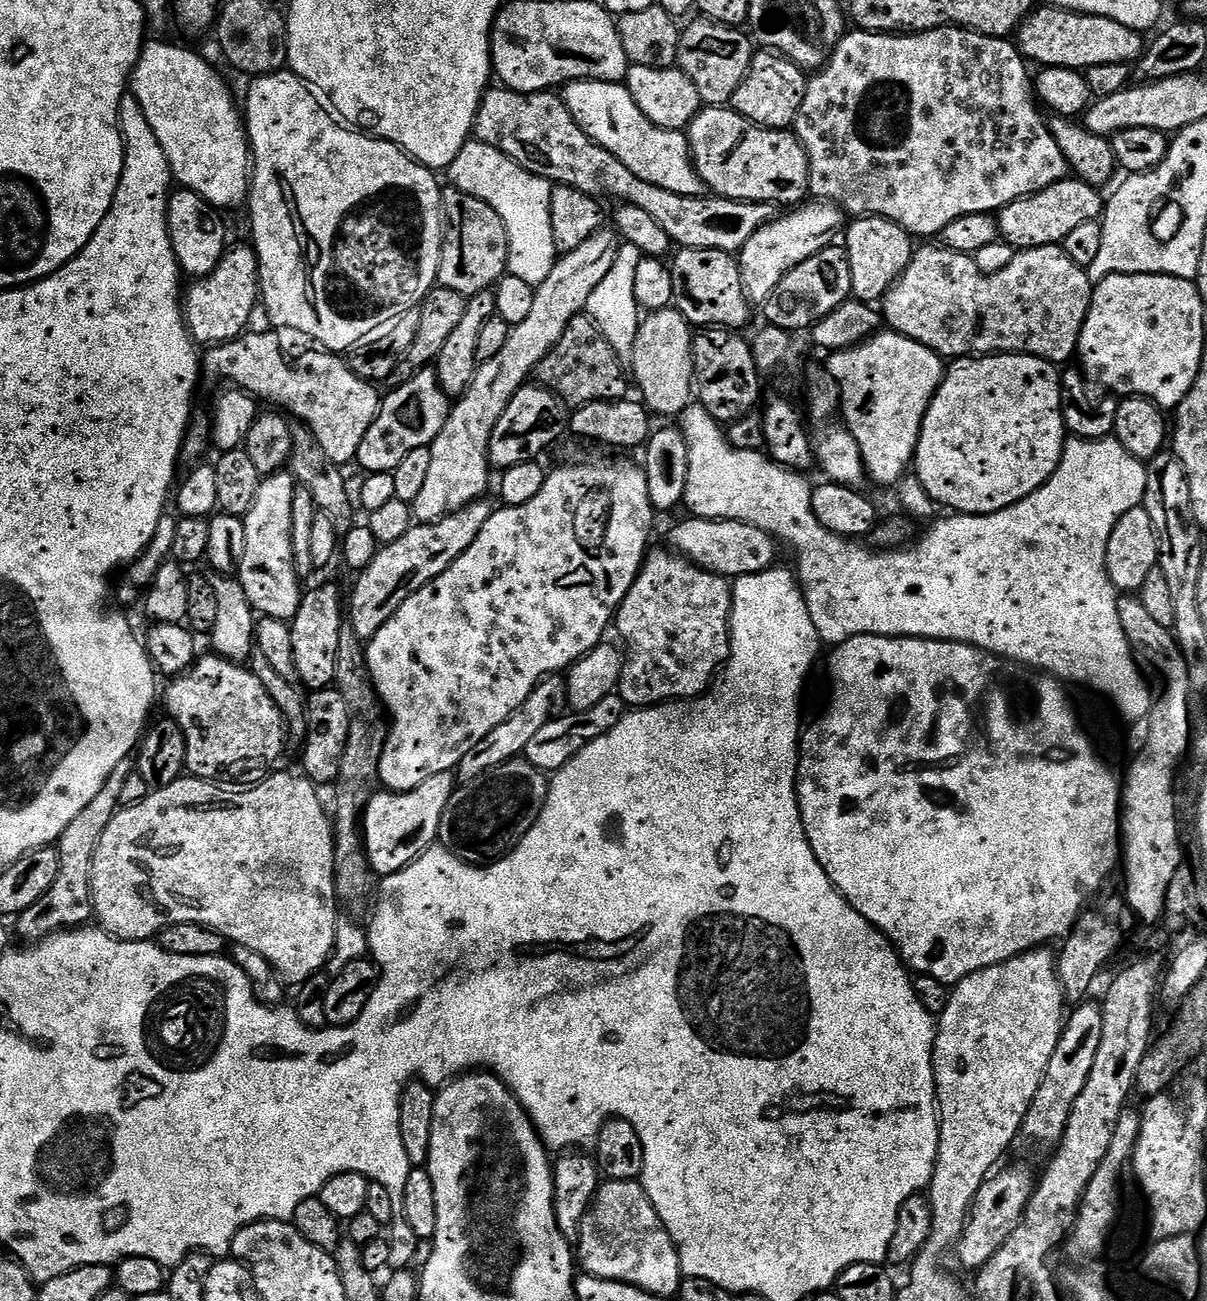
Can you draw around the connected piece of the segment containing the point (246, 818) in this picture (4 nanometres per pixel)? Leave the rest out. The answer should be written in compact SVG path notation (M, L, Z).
M275 772L249 787L252 788L249 792L227 792L224 789L227 787L217 786L206 780L181 778L170 786L149 791L148 797L140 804L121 807L110 826L106 826L106 834L102 834L98 842L98 850L92 863L92 906L95 919L100 919L99 927L118 940L148 942L163 928L172 924L201 924L219 932L225 941L232 943L233 940L233 945L257 952L266 962L272 964L273 972L281 981L299 986L317 975L333 956L338 921L338 914L335 912L338 901L335 892L334 824L329 813L327 816L320 805L320 796L316 793L319 792L317 785L299 775L287 776L284 772Z

